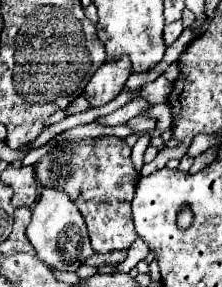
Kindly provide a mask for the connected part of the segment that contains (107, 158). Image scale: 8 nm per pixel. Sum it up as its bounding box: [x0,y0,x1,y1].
[35,137,137,253]

